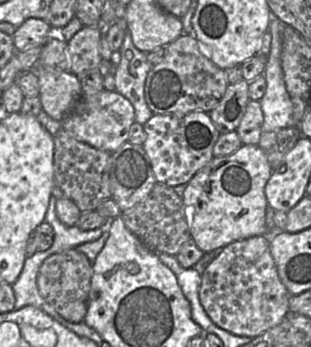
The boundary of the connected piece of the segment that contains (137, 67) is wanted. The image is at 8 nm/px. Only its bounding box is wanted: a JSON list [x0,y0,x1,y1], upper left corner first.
[114,27,154,125]

